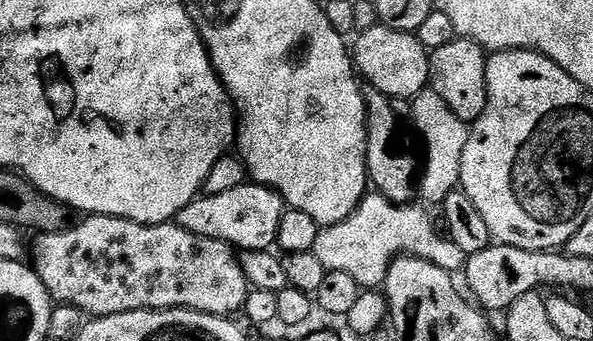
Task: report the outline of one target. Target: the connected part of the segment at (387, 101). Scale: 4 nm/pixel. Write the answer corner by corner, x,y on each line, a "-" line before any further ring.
370,85
363,87
364,103
368,109
366,120
366,164
368,177
375,193
386,197
388,201
408,204
418,194
418,166
416,162
400,147
400,138
396,135
396,110
393,99
387,98
378,88

